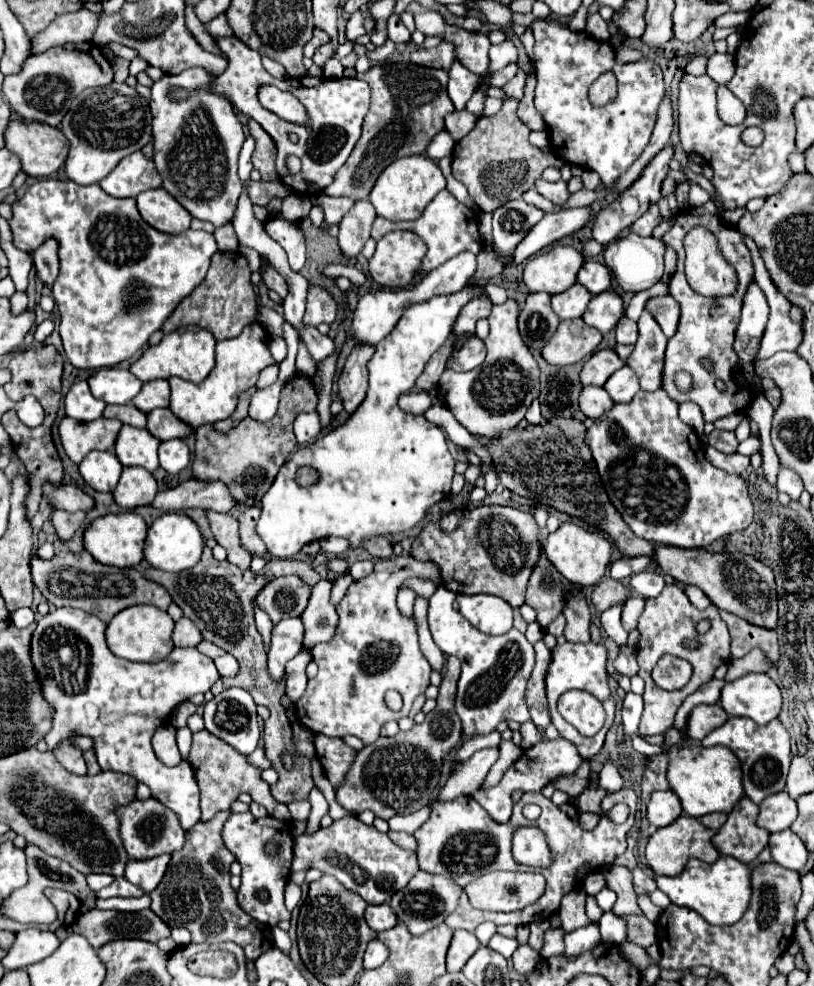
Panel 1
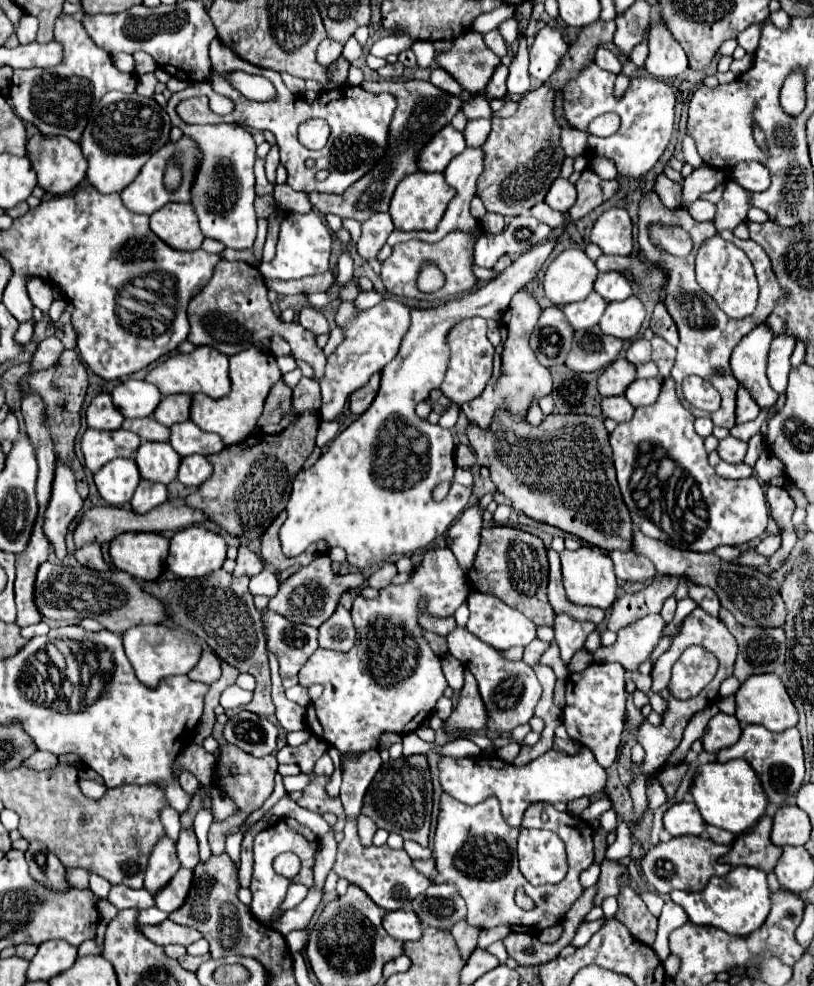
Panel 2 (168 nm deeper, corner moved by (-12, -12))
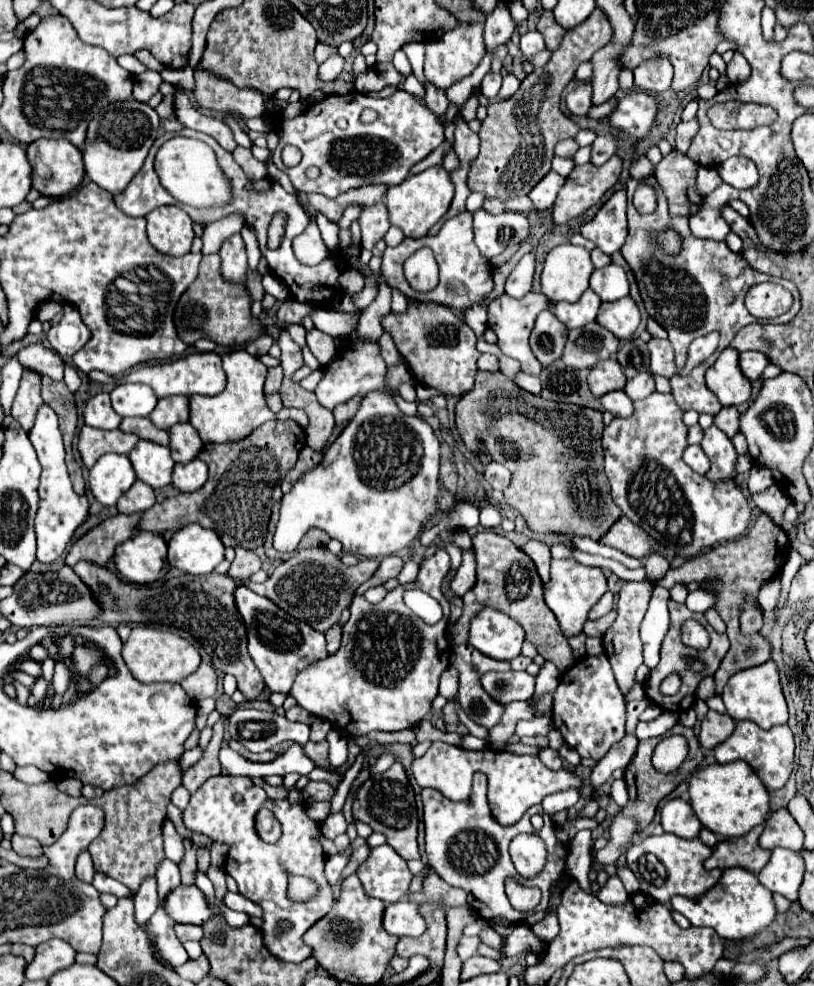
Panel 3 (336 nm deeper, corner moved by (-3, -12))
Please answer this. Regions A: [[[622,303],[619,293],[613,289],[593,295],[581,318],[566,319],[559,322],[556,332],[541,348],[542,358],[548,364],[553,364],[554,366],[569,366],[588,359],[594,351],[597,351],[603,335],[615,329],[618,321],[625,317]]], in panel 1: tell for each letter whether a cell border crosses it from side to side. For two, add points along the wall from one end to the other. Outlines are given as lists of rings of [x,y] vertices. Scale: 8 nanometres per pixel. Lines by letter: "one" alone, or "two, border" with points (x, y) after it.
A: two, border (581, 317), (587, 324), (595, 327), (603, 334)

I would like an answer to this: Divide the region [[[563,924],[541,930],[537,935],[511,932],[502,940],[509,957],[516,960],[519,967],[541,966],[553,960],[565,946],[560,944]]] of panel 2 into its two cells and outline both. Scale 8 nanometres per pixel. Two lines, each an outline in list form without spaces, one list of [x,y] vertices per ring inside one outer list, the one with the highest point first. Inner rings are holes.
[[[555,924],[551,928],[545,928],[545,930],[541,930],[538,934],[538,941],[544,944],[553,944],[558,939],[561,938],[561,934],[563,933],[563,924]]]
[[[511,932],[502,940],[509,957],[516,960],[519,967],[541,966],[553,960],[565,946],[560,939],[553,944],[544,944],[538,941],[537,935]]]

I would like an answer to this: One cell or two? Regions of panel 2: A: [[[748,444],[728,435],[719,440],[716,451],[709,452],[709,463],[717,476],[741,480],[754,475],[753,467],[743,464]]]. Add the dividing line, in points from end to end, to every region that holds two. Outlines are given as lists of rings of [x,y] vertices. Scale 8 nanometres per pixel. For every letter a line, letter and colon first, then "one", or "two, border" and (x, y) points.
A: two, border (717, 451), (719, 457), (725, 461), (742, 463)

